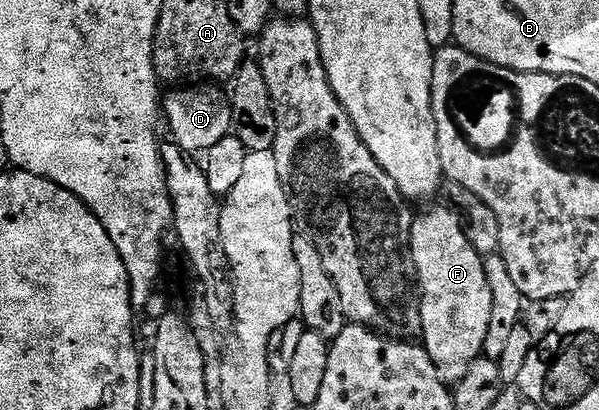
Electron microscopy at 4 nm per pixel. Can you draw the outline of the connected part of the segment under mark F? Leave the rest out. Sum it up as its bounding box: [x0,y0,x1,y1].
[410,206,492,385]

